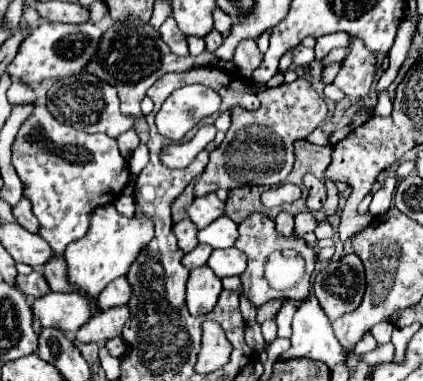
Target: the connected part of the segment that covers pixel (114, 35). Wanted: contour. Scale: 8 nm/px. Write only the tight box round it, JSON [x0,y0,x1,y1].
[84,16,216,142]

